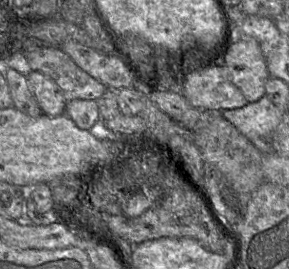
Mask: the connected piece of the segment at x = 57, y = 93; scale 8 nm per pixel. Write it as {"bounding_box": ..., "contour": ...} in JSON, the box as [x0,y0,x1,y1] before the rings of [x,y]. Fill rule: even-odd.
{"bounding_box":[26,71,66,117],"contour":[[[31,71],[26,79],[43,114],[51,117],[64,114],[66,101],[60,88],[50,77]]]}

